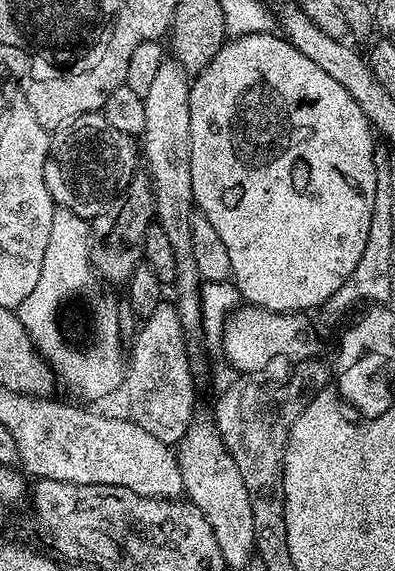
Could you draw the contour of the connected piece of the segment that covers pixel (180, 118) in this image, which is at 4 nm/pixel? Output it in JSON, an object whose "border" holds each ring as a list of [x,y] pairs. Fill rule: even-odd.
{"border":[[[166,59],[158,72],[154,74],[154,80],[150,83],[150,91],[142,94],[144,106],[146,107],[146,127],[142,134],[142,161],[146,166],[146,172],[152,179],[152,198],[156,204],[154,214],[155,220],[166,231],[166,239],[170,239],[170,247],[176,256],[176,314],[180,320],[180,326],[185,334],[199,334],[201,332],[200,320],[202,319],[202,307],[200,306],[200,272],[198,263],[194,263],[194,255],[190,247],[190,221],[194,212],[194,202],[192,199],[192,184],[190,183],[190,88],[189,74],[184,72],[184,68],[174,59]]]}

